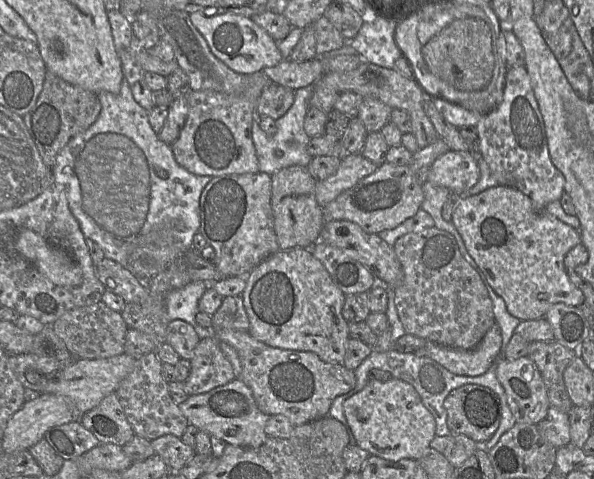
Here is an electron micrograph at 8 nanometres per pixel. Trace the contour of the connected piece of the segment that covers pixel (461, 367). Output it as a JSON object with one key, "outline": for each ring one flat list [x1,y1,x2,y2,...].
{"outline":[[497,323,488,330,474,349,463,350,427,342,429,357,455,375,479,376,497,360,502,347,502,332]]}

